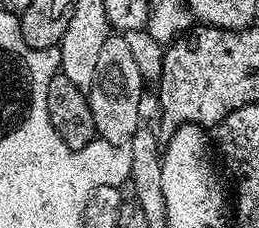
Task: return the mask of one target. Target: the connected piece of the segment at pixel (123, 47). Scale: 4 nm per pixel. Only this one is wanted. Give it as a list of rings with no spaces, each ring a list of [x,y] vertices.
[[[121,33],[110,34],[107,41],[103,41],[103,49],[99,52],[99,62],[95,64],[95,77],[93,83],[87,88],[87,98],[91,117],[95,121],[95,129],[100,138],[107,140],[108,143],[118,145],[128,144],[133,138],[135,129],[141,123],[139,121],[139,101],[143,94],[141,88],[141,67],[137,64],[137,55],[133,52],[133,47],[128,43],[126,36]]]

